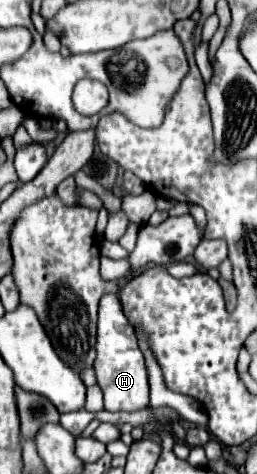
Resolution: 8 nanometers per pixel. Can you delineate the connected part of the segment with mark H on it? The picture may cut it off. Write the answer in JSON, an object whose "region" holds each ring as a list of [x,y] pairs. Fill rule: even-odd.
{"region":[[[106,294],[100,300],[100,310],[98,310],[98,342],[96,342],[96,362],[94,362],[94,372],[98,386],[104,392],[104,408],[110,412],[134,412],[142,410],[150,402],[150,384],[148,384],[148,372],[144,364],[144,356],[138,348],[136,340],[136,330],[130,328],[120,300],[116,294]]]}

